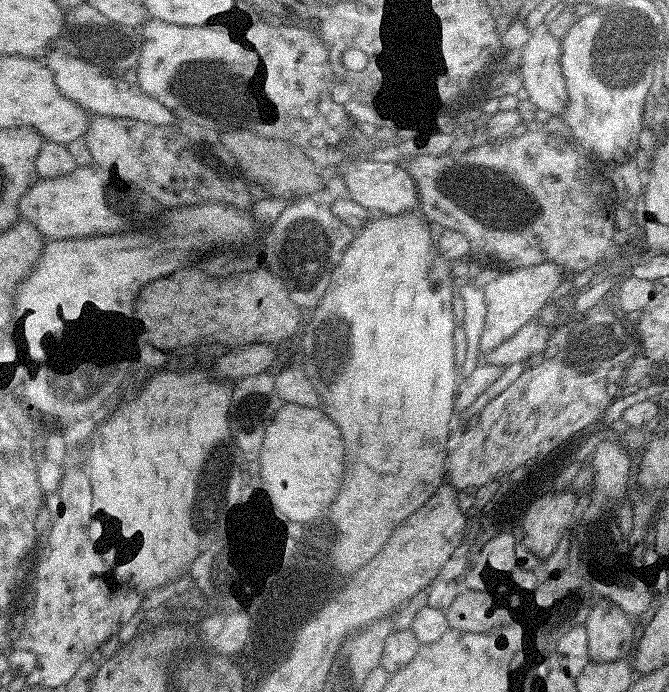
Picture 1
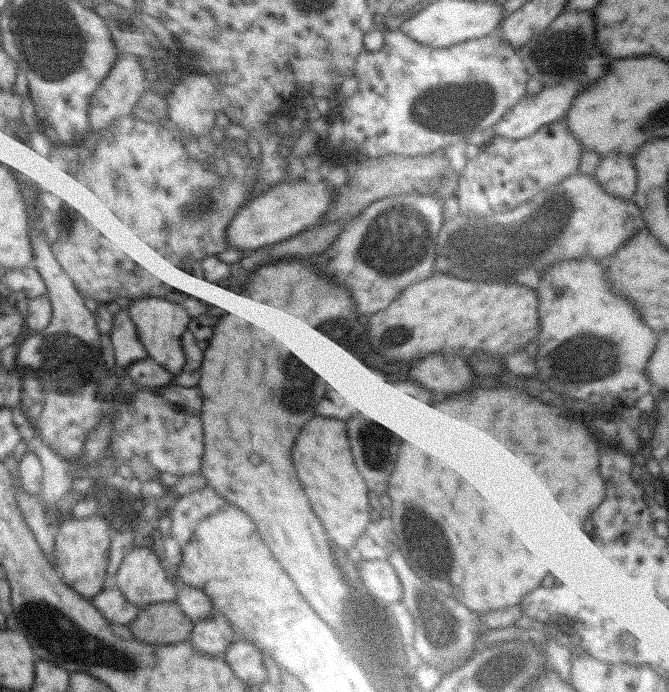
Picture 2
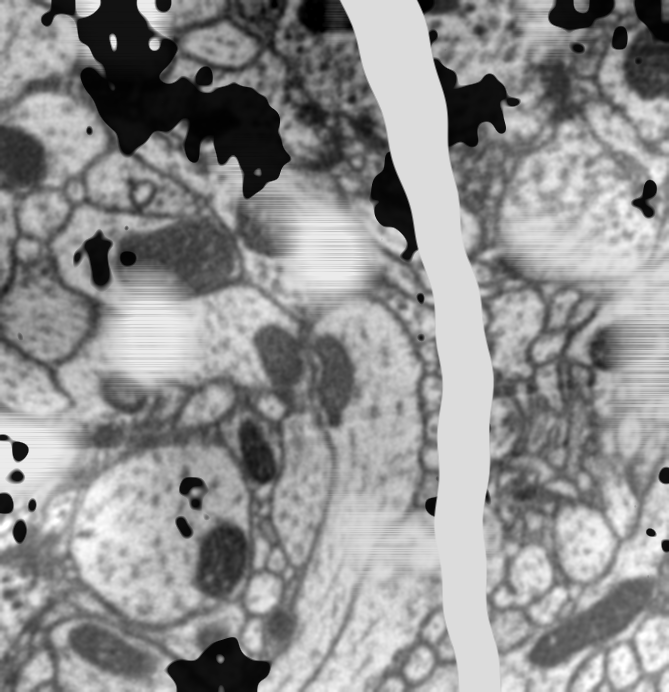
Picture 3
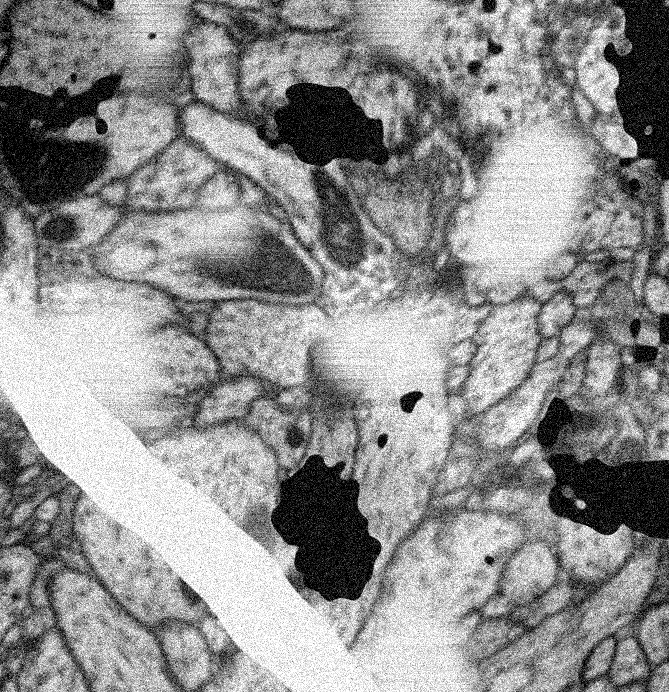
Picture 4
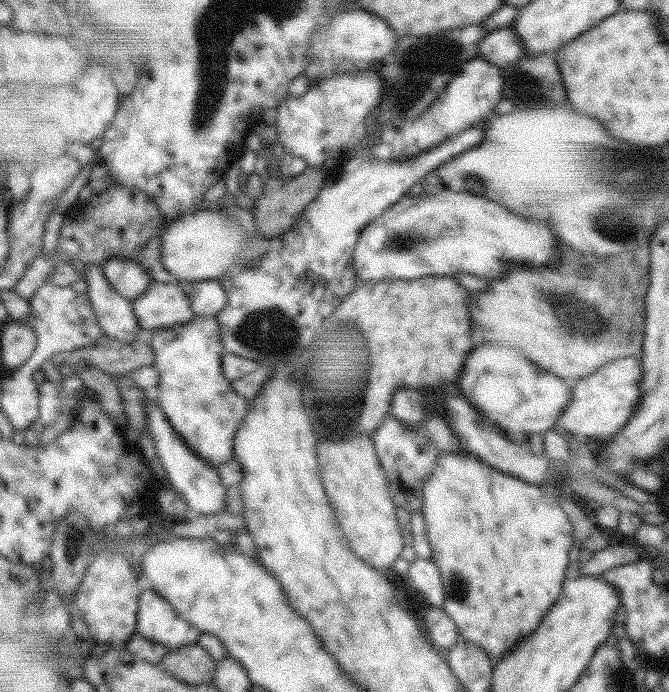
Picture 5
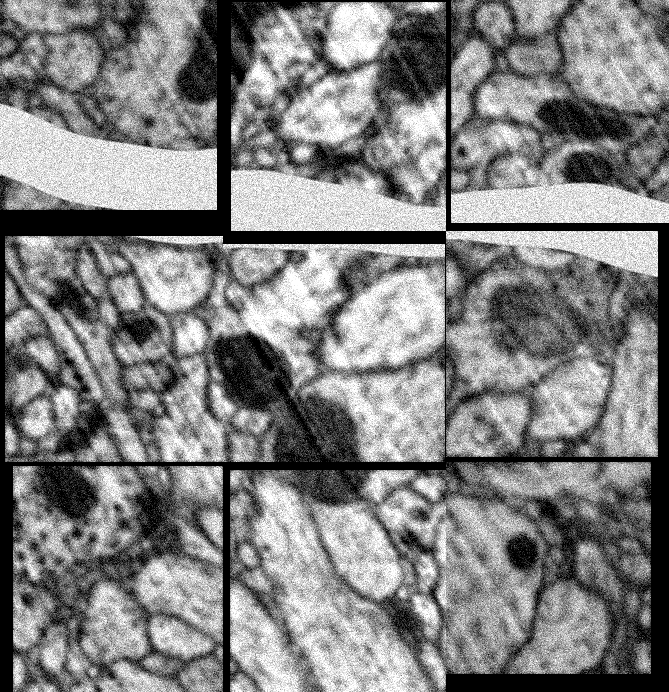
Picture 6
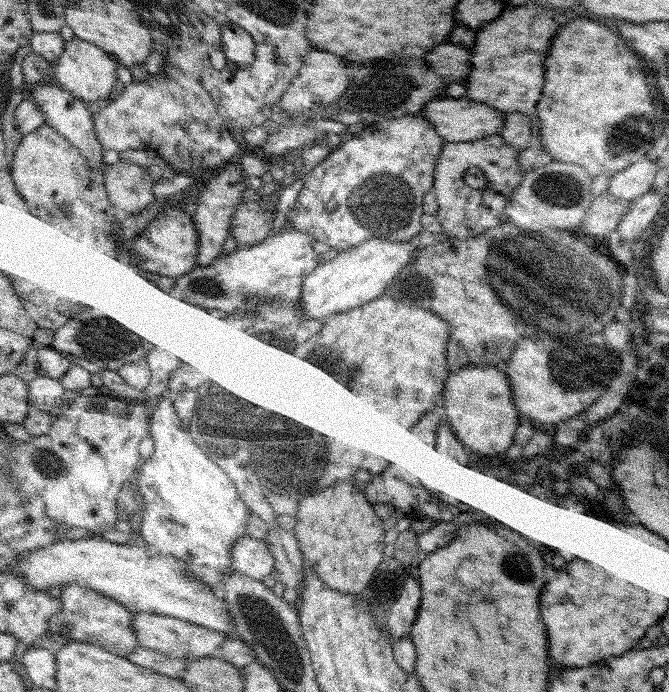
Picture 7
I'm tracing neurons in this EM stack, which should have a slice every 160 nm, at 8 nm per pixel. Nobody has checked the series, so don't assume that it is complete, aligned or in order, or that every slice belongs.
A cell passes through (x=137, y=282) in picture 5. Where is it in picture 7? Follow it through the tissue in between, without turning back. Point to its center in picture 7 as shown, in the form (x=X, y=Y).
(x=130, y=188)

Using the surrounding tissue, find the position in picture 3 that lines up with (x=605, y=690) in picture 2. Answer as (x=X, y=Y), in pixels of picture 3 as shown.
(x=1, y=686)

